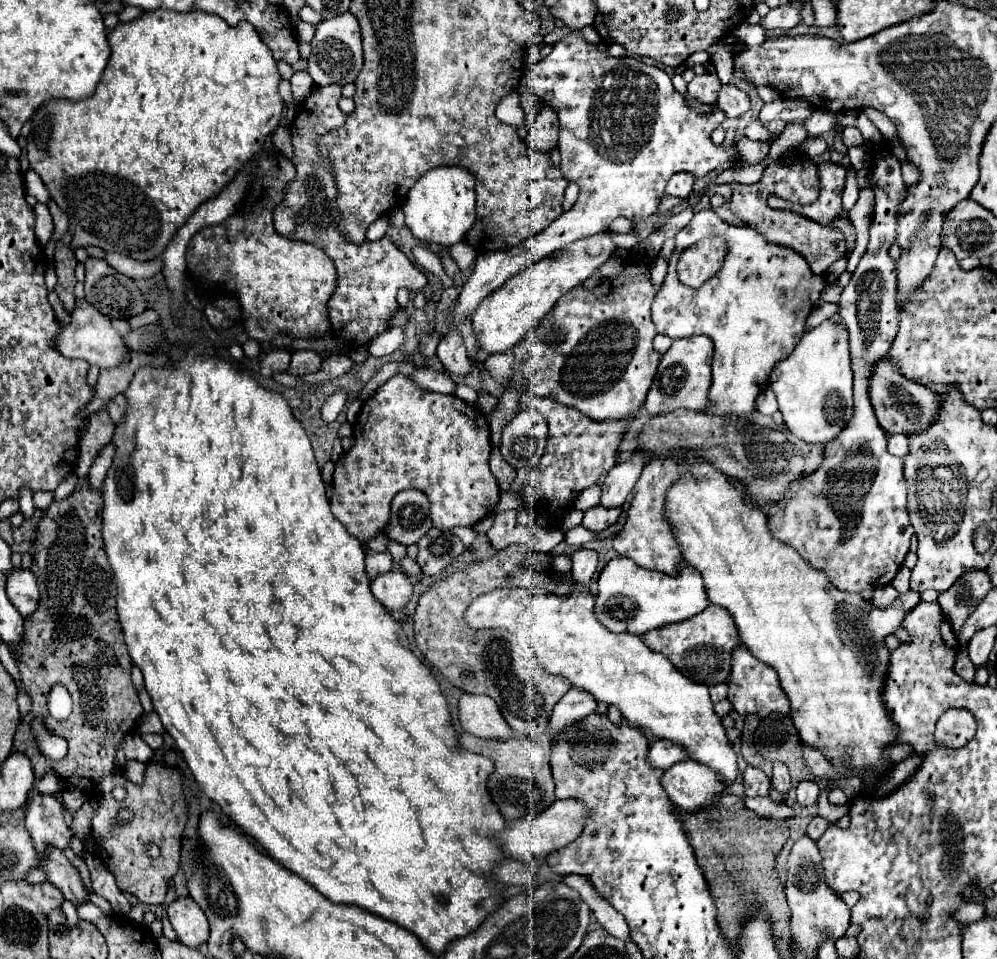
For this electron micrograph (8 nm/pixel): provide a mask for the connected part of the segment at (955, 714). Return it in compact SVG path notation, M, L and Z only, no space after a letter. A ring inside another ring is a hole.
M948 710L936 724L936 744L944 748L962 748L976 734L974 716L968 710Z

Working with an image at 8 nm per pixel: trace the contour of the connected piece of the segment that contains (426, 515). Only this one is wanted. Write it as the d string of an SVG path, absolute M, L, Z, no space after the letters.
M402 490L392 500L392 514L386 528L388 538L400 544L416 544L428 528L432 528L432 520L426 496L418 490Z

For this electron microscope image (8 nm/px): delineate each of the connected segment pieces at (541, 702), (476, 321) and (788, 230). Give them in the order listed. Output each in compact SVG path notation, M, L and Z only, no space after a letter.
M510 544L504 550L496 552L492 558L460 568L454 574L432 584L432 588L420 596L414 614L414 634L424 658L432 662L462 692L486 694L494 698L516 736L538 736L546 732L550 712L554 704L566 694L570 684L566 684L562 676L546 672L540 664L524 660L512 648L512 644L506 642L506 630L470 628L464 622L464 612L476 596L494 588L540 586L546 592L570 596L572 588L564 582L560 584L558 576L526 568L530 556L532 550L528 546Z
M608 232L594 234L514 274L510 280L506 280L506 284L502 284L502 288L496 288L490 296L486 296L486 300L482 300L482 304L478 304L472 314L472 330L476 332L478 346L484 348L488 354L506 352L516 346L532 326L540 324L542 316L552 310L562 294L590 278L592 272L616 252L616 248L618 246L610 240Z
M732 184L732 200L730 200L730 210L742 220L746 222L750 228L758 230L760 234L764 234L770 242L774 244L782 244L782 246L790 246L796 252L800 252L810 268L816 274L824 274L828 270L828 266L836 260L840 260L844 256L846 250L846 242L840 230L836 228L822 228L822 224L814 224L814 220L808 220L800 214L792 214L786 210L774 210L766 204L766 196L762 196L762 188L754 188L754 184L744 186L744 184Z

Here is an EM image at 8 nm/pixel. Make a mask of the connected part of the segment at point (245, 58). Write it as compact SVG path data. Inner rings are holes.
M168 10L146 12L134 22L118 24L114 32L108 36L108 44L112 48L112 56L96 88L96 94L90 100L82 102L50 100L48 104L44 104L32 118L32 132L28 136L26 150L30 168L42 178L44 186L50 192L50 198L68 214L70 228L74 234L74 246L96 246L104 252L118 252L128 258L148 262L164 252L172 236L178 232L178 228L186 224L186 220L196 212L200 204L216 198L222 192L222 188L234 180L242 166L264 148L266 140L272 136L272 132L278 128L282 120L284 100L278 94L280 74L272 52L266 48L266 44L262 44L256 28L250 22L230 26L220 16L202 10L192 10L184 14Z

